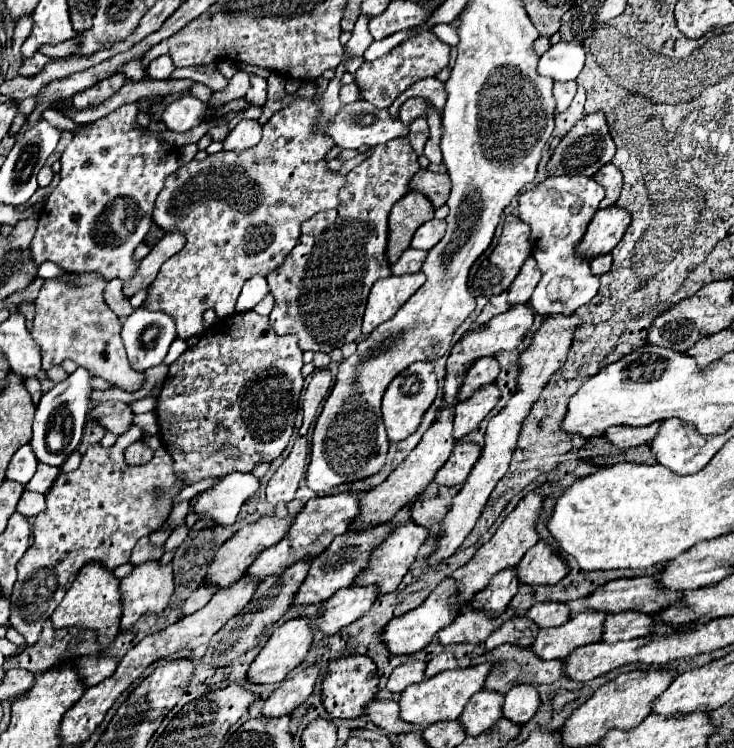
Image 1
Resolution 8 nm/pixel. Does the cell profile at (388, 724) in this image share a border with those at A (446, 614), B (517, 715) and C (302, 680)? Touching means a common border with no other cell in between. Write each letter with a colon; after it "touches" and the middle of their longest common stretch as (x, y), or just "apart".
A: apart
B: apart
C: apart

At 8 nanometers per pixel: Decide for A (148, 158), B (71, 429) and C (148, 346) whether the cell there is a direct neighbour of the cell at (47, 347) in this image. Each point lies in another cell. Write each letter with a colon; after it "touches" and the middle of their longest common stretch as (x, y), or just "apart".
A: touches (90, 274)
B: touches (87, 370)
C: touches (126, 350)

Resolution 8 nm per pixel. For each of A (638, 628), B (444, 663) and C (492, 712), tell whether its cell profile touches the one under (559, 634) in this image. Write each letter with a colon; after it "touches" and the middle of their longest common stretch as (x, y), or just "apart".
A: touches (602, 627)
B: apart
C: apart

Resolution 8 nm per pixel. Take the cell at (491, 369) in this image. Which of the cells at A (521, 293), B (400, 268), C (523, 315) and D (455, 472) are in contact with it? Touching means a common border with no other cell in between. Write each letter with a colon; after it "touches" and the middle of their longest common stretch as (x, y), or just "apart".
A: apart
B: apart
C: touches (465, 373)
D: apart

